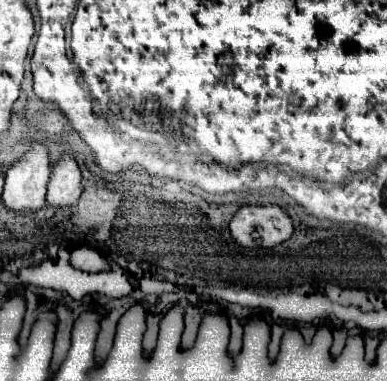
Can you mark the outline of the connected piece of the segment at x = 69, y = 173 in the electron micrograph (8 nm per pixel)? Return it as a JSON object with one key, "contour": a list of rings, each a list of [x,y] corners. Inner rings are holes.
{"contour":[[[62,156],[56,162],[56,168],[50,176],[46,202],[52,208],[64,208],[64,206],[76,204],[82,194],[80,180],[82,180],[82,176],[80,176],[80,168],[78,168],[76,160],[72,156]]]}

